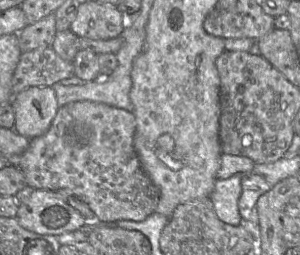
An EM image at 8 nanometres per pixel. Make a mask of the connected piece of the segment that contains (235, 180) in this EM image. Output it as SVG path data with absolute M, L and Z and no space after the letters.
M234 175L227 179L218 179L210 195L218 218L234 226L242 222L238 206L242 192L241 178L241 175Z

